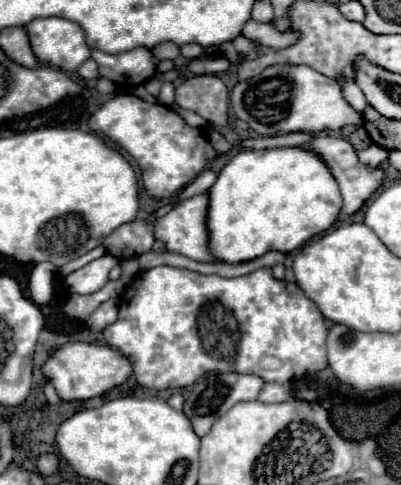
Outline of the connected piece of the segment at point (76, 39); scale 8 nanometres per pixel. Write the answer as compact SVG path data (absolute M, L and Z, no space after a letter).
M37 18L25 28L35 56L53 68L75 72L91 56L83 28L71 20Z

